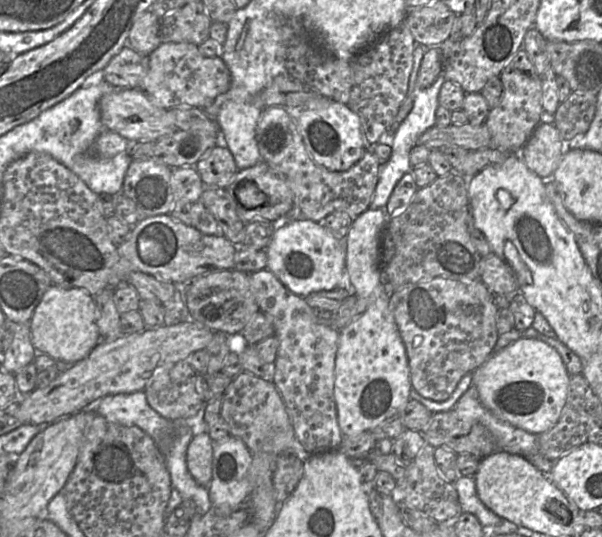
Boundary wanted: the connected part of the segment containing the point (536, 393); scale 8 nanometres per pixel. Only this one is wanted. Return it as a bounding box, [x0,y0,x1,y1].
[471,338,570,435]

